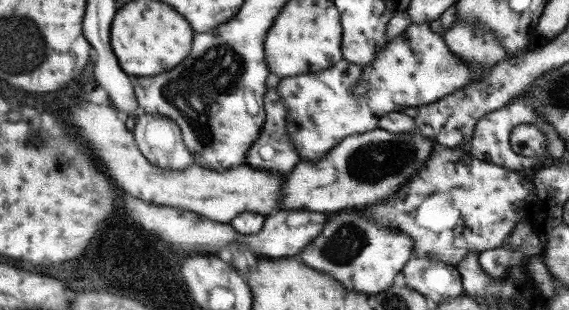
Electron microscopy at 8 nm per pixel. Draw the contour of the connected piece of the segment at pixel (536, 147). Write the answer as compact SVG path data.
M532 124L515 125L509 135L509 144L517 156L547 155L547 137Z

